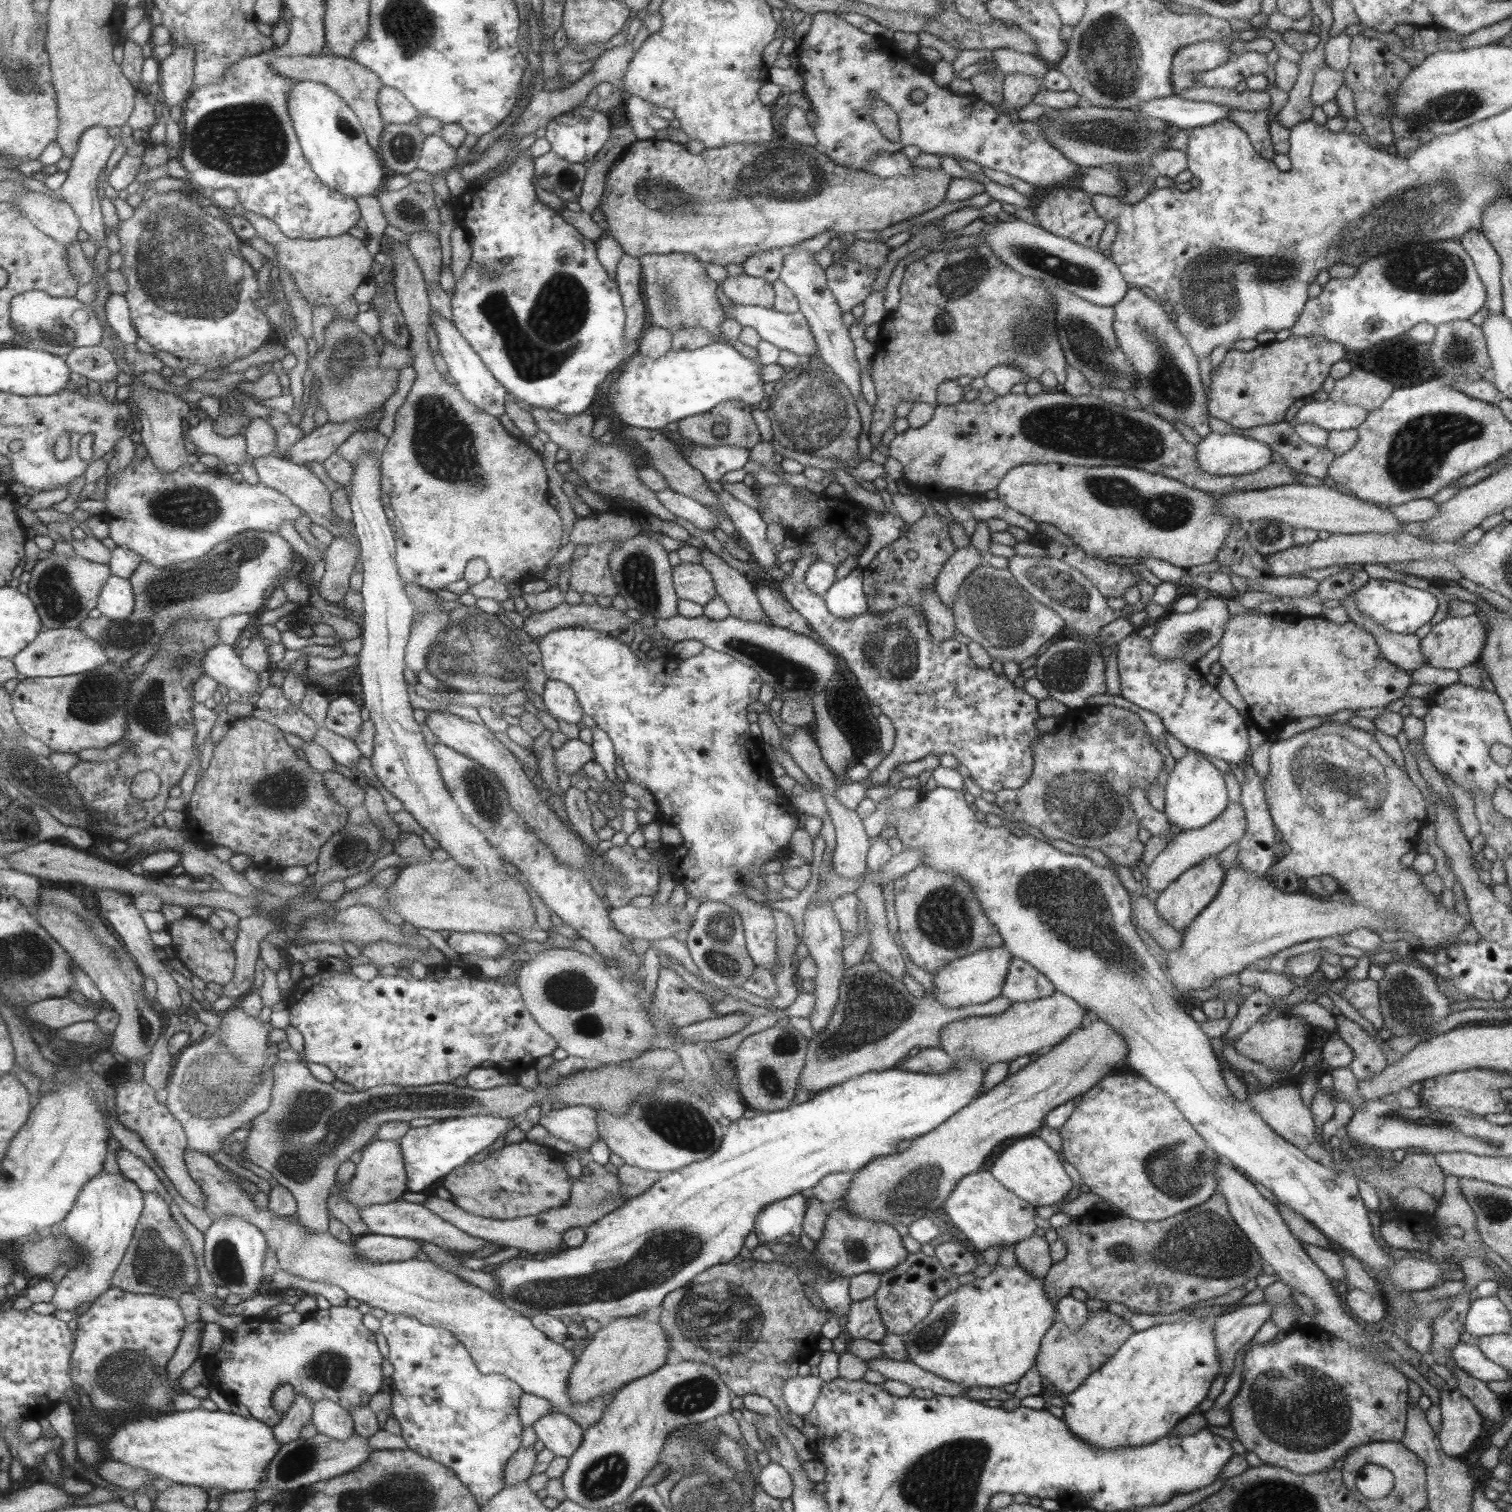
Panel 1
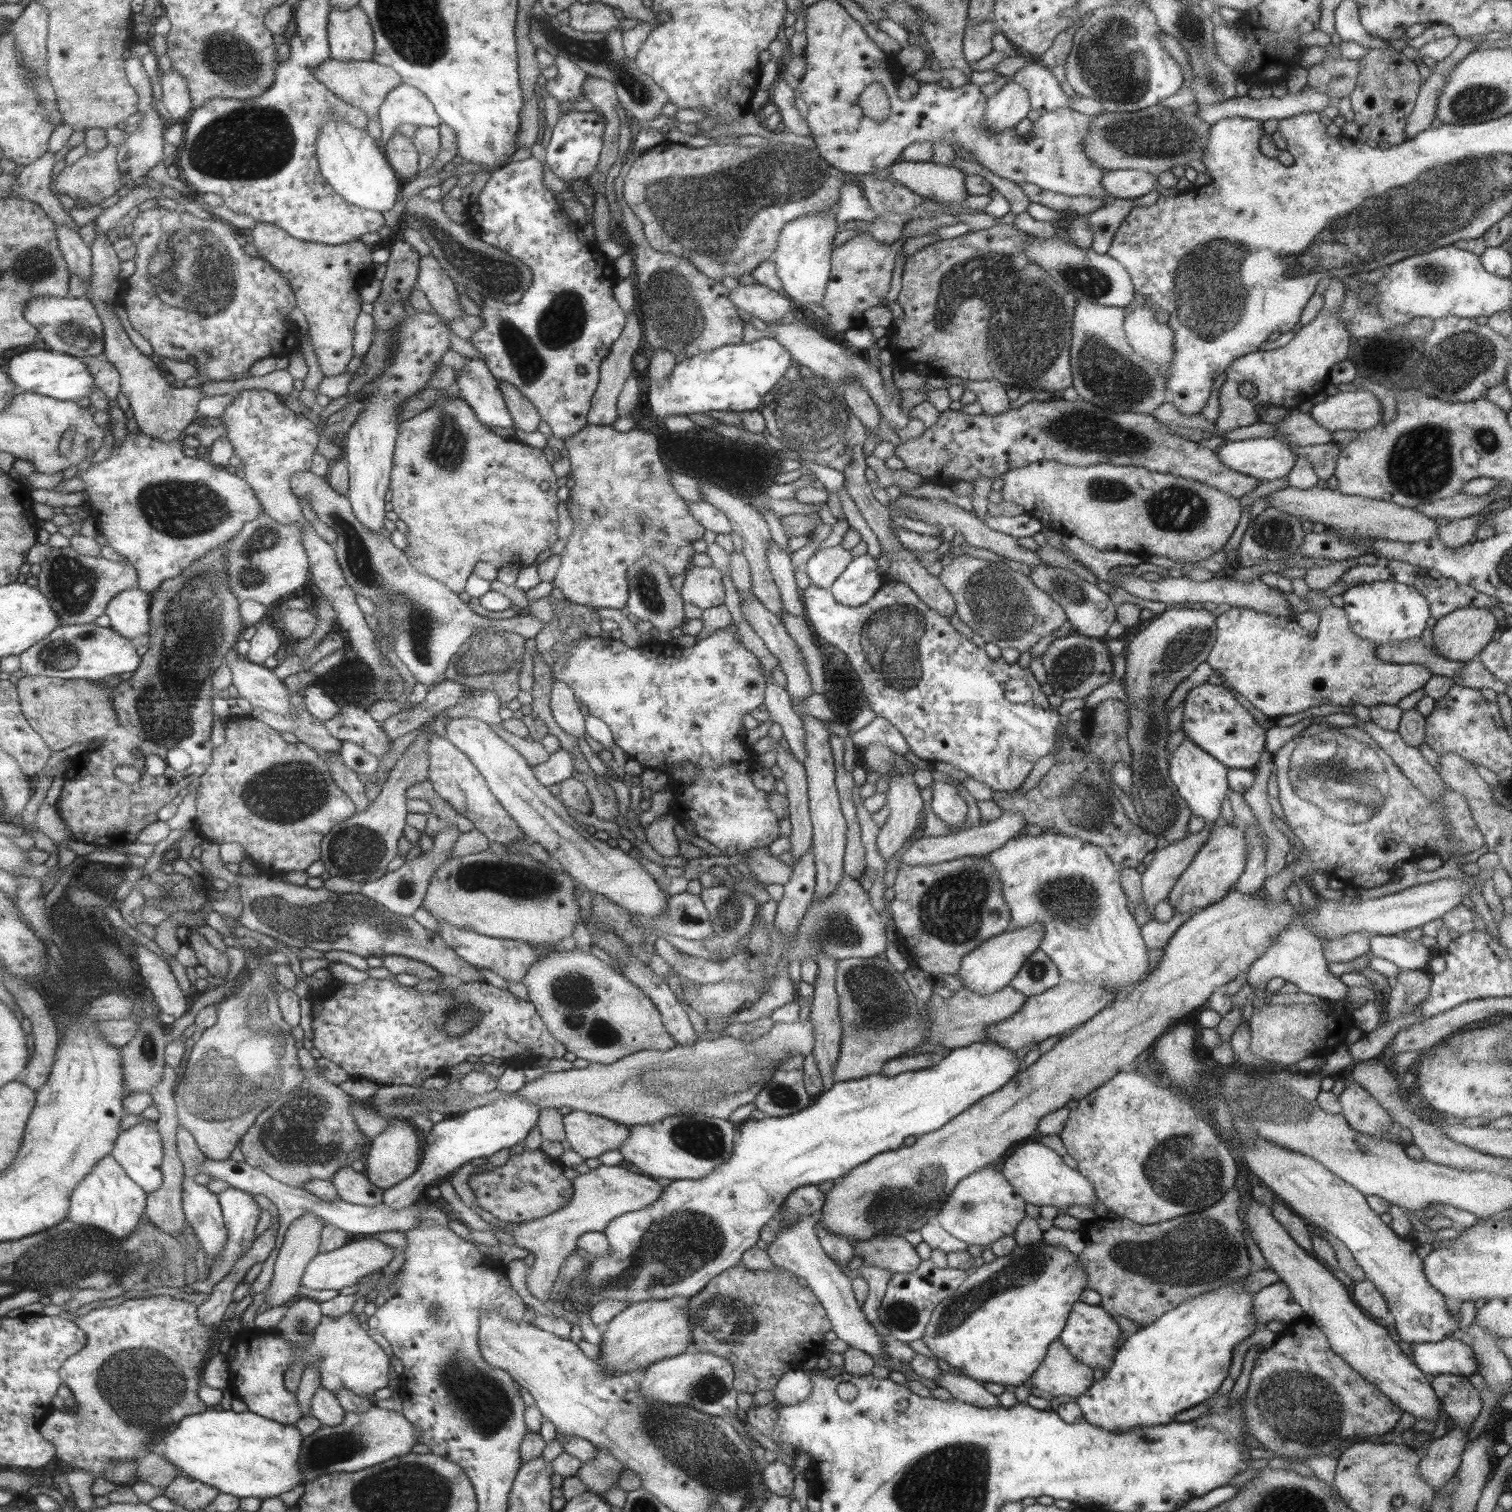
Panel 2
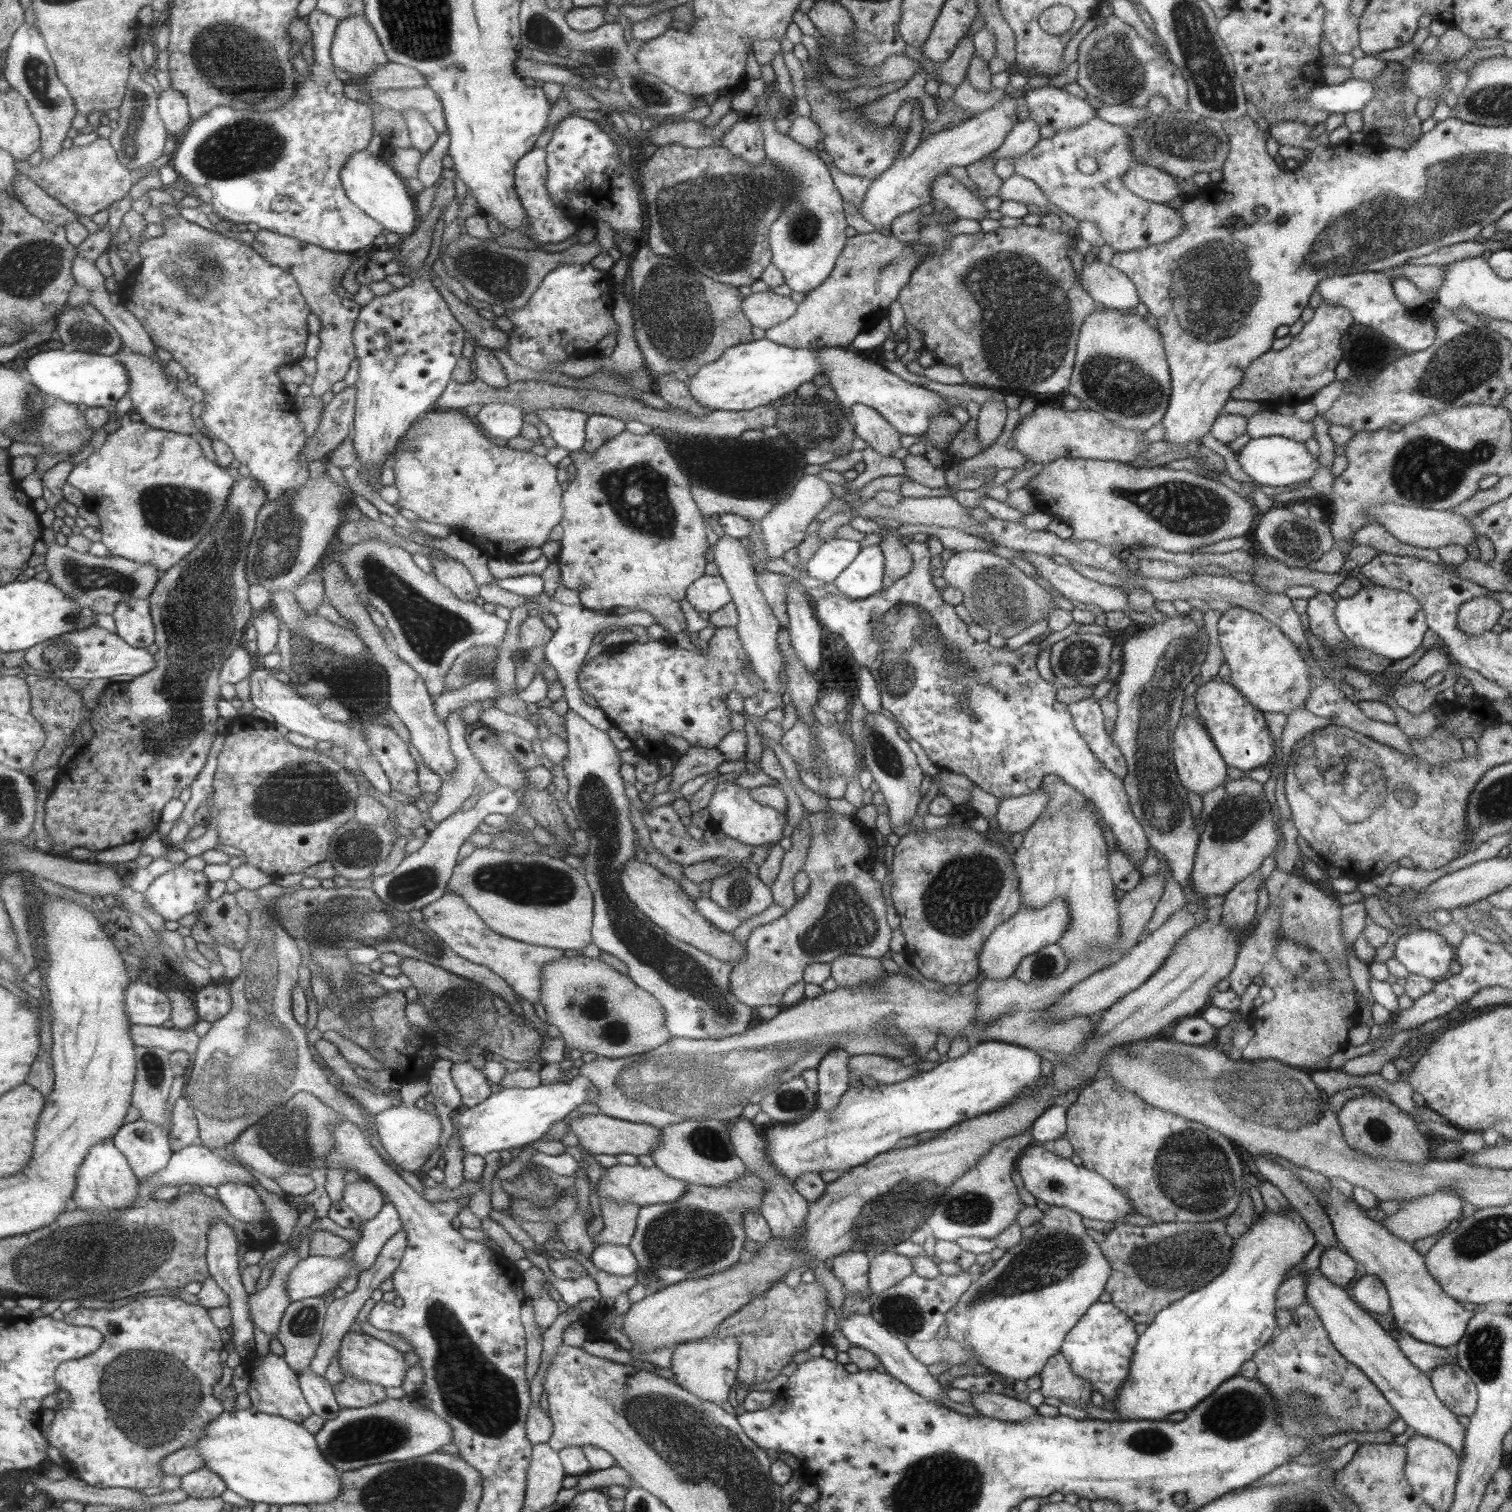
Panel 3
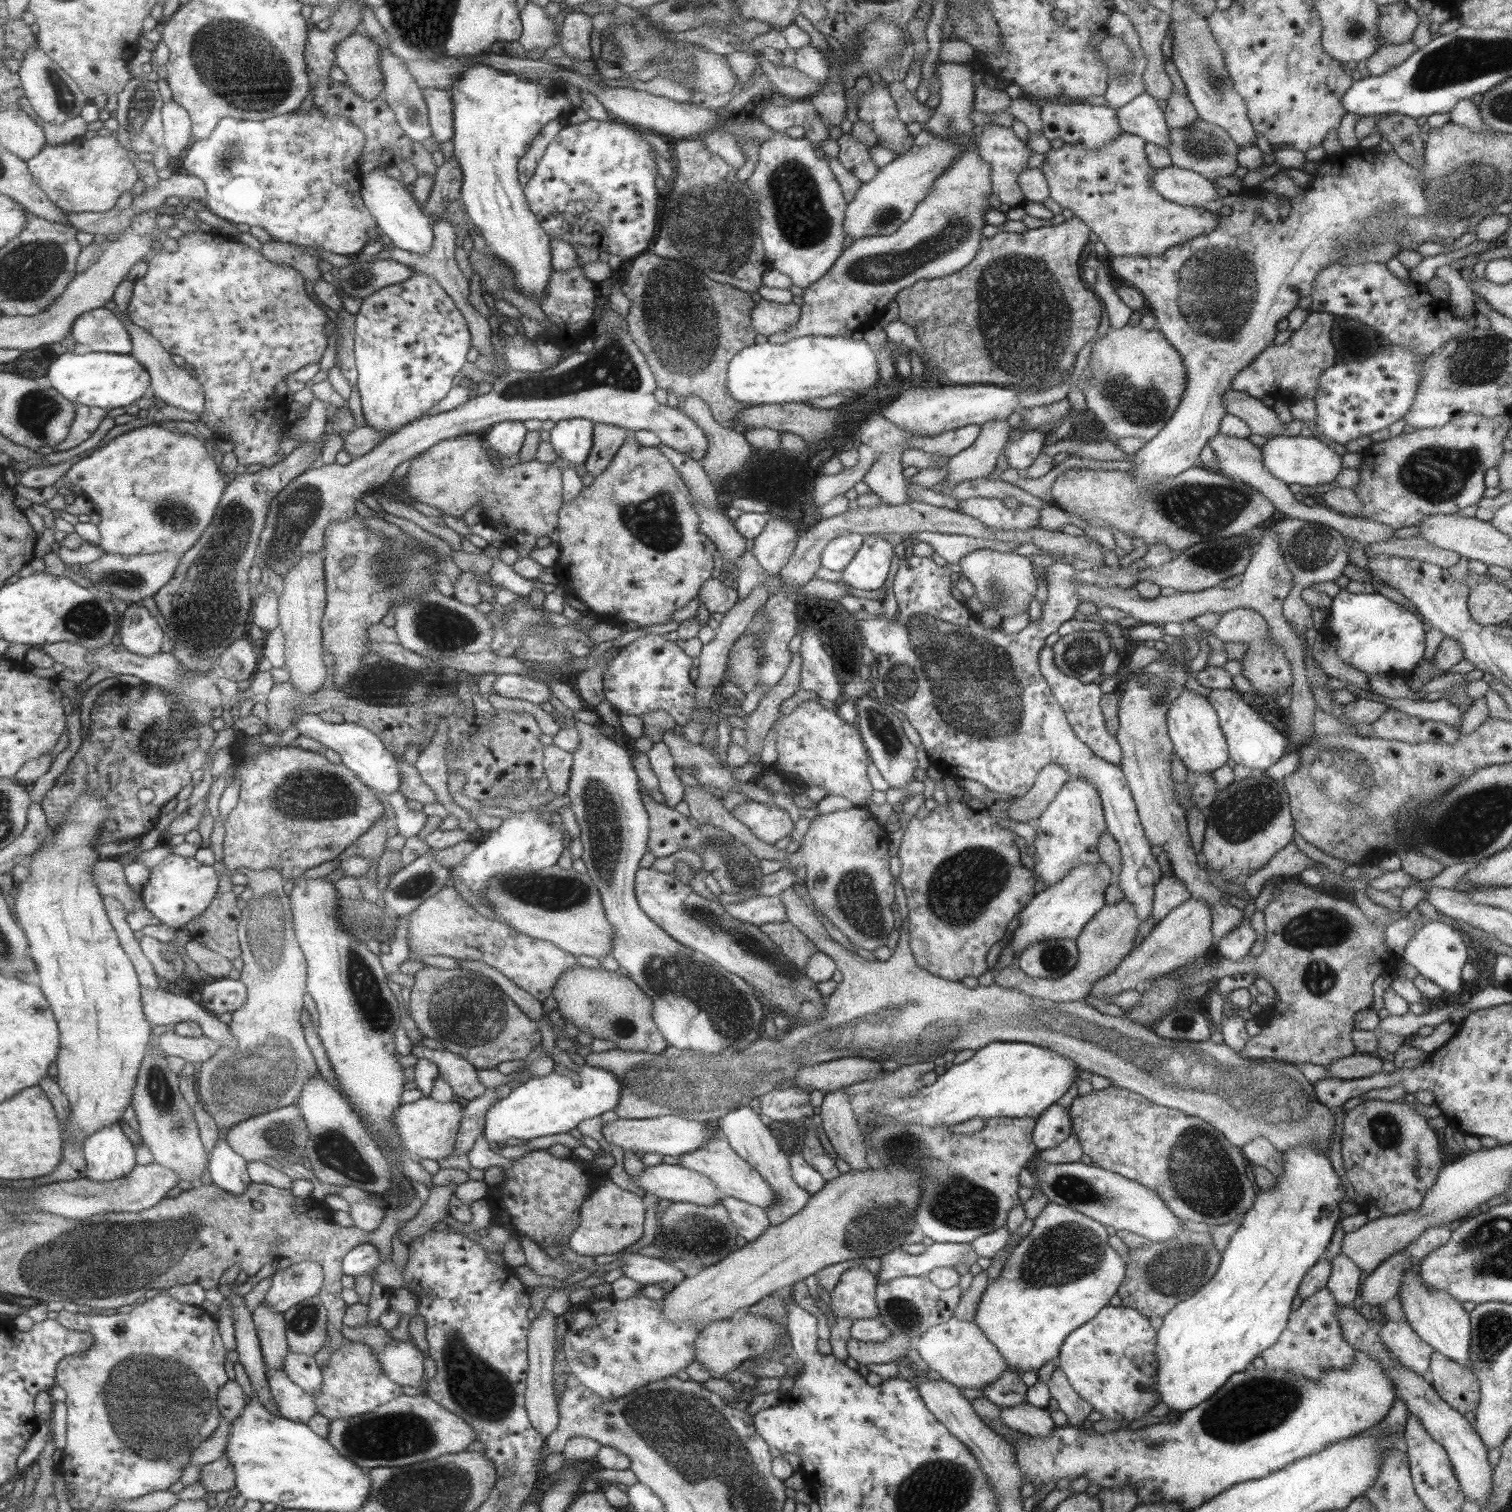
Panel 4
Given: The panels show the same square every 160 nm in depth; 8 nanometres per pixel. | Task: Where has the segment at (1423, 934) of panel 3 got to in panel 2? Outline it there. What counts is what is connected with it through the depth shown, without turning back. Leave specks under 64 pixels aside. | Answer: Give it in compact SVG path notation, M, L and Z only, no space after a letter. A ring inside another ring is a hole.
M1370 935L1369 952L1384 958L1400 970L1423 970L1429 972L1427 961L1431 959L1430 942L1427 940L1404 941L1398 935Z

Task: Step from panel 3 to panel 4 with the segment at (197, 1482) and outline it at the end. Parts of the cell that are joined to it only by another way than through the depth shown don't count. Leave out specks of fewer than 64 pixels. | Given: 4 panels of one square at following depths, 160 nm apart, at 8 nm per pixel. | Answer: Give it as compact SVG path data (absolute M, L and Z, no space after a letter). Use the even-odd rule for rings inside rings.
M223 1456L200 1470L200 1484L208 1492L227 1492L236 1487L237 1475L235 1467L228 1456Z

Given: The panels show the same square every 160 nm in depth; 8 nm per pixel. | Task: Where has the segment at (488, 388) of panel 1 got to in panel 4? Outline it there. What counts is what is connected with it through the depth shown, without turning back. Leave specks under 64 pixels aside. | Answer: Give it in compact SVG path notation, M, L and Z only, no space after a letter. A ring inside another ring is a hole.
M506 420L492 426L485 434L485 442L491 450L500 454L499 459L517 454L525 440L527 430L521 421Z

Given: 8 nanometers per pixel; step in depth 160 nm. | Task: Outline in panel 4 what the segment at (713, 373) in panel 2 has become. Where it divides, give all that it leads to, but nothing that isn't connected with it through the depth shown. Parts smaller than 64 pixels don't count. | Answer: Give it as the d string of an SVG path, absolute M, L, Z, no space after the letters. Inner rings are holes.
M800 336L785 344L769 341L741 348L728 362L724 387L727 394L737 402L751 405L804 402L818 396L836 394L840 390L852 390L862 394L867 388L876 386L881 379L877 375L875 353L867 343L851 336Z

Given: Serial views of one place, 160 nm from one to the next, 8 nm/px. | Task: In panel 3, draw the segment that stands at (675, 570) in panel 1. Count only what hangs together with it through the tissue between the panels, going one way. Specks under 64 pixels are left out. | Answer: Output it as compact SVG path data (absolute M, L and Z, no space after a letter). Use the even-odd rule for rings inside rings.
M703 573L685 589L684 599L697 613L710 613L727 604L731 597L721 576Z

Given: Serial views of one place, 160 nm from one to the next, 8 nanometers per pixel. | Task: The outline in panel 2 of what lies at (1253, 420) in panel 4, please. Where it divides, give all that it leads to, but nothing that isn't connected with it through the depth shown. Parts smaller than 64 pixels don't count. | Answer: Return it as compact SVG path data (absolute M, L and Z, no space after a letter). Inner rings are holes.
M1297 408L1291 409L1289 417L1273 423L1276 426L1275 432L1287 438L1291 444L1297 446L1311 446L1326 444L1331 442L1329 430L1319 426L1309 413L1298 411Z

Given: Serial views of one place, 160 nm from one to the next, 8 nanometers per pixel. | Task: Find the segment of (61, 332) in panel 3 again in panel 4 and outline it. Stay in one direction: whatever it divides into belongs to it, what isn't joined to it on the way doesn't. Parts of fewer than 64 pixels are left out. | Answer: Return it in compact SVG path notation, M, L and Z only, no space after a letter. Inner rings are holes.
M109 308L83 313L73 325L72 337L93 352L129 355L133 350L131 335L122 320Z

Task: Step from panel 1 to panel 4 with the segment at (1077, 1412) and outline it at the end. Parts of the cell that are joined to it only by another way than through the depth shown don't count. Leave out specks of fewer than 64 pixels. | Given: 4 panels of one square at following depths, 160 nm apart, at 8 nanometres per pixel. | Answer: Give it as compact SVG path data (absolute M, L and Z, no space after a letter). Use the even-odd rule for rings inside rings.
M1297 1147L1281 1154L1283 1154L1283 1175L1275 1177L1275 1185L1271 1189L1265 1189L1265 1191L1259 1190L1255 1199L1253 1199L1251 1208L1242 1215L1238 1227L1230 1236L1227 1247L1221 1254L1219 1267L1214 1275L1193 1296L1174 1304L1173 1308L1170 1308L1169 1312L1162 1317L1161 1326L1156 1330L1153 1349L1157 1361L1154 1387L1157 1395L1159 1395L1158 1402L1163 1402L1172 1412L1178 1411L1182 1413L1210 1398L1217 1389L1221 1388L1222 1384L1225 1384L1229 1375L1234 1372L1243 1372L1253 1358L1259 1357L1259 1353L1264 1348L1269 1348L1269 1345L1272 1345L1277 1340L1277 1337L1285 1328L1287 1317L1291 1312L1289 1305L1291 1300L1295 1298L1298 1282L1305 1274L1305 1271L1322 1258L1325 1249L1329 1246L1329 1240L1333 1234L1335 1223L1343 1218L1337 1202L1345 1198L1345 1189L1340 1179L1333 1172L1328 1156L1321 1152L1319 1147Z

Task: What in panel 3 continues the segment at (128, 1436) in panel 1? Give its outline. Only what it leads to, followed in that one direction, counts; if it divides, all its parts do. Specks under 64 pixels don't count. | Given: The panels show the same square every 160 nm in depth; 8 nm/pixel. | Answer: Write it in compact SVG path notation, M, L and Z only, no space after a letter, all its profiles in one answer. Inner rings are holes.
M254 1406L243 1410L223 1411L191 1445L200 1452L206 1467L221 1476L230 1490L255 1504L266 1502L282 1507L286 1504L326 1503L336 1499L342 1491L342 1471L325 1460L316 1434L309 1432L297 1421L261 1412Z

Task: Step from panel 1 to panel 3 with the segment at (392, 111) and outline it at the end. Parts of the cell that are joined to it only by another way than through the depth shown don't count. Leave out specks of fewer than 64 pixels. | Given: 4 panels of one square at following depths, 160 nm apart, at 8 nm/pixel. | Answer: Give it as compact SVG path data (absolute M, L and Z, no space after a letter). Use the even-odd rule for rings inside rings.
M429 85L410 89L371 90L369 96L373 101L404 114L410 108L418 108L440 134L448 129L443 103Z

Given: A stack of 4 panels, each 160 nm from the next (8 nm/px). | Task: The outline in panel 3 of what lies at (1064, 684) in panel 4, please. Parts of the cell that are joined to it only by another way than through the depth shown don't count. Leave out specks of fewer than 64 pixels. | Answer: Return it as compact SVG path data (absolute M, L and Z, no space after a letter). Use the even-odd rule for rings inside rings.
M1092 696L1067 705L1073 726L1101 764L1117 779L1127 775L1126 760L1120 748L1105 732L1103 712Z

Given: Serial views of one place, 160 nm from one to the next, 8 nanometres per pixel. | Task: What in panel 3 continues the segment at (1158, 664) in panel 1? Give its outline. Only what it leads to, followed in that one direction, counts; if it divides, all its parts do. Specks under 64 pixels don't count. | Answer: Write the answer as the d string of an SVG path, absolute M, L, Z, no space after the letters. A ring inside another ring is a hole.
M1205 682L1195 692L1195 717L1201 721L1217 752L1227 766L1247 772L1268 766L1273 759L1273 735L1267 729L1263 714L1257 711L1230 683Z

